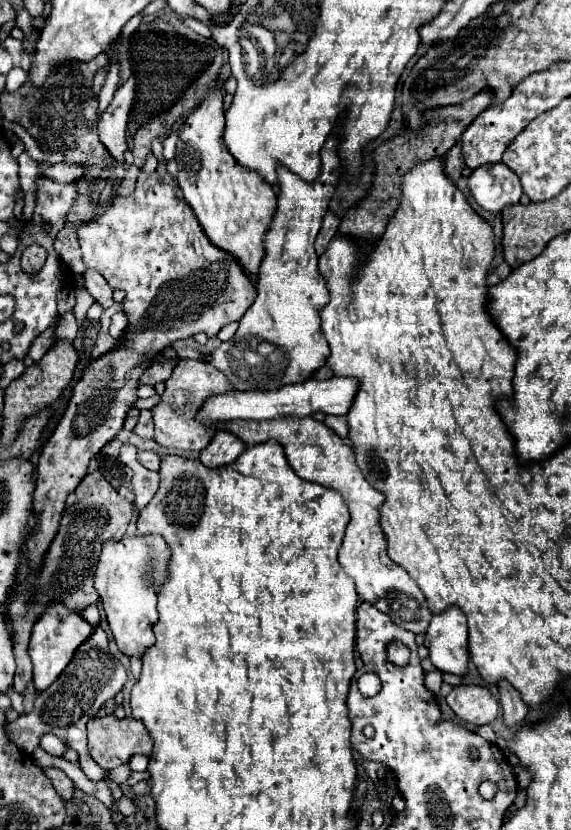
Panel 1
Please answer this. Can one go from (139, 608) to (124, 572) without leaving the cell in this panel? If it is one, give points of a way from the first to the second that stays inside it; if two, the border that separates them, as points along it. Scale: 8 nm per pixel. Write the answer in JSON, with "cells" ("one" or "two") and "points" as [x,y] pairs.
{"cells":"one","points":[[129,590]]}

